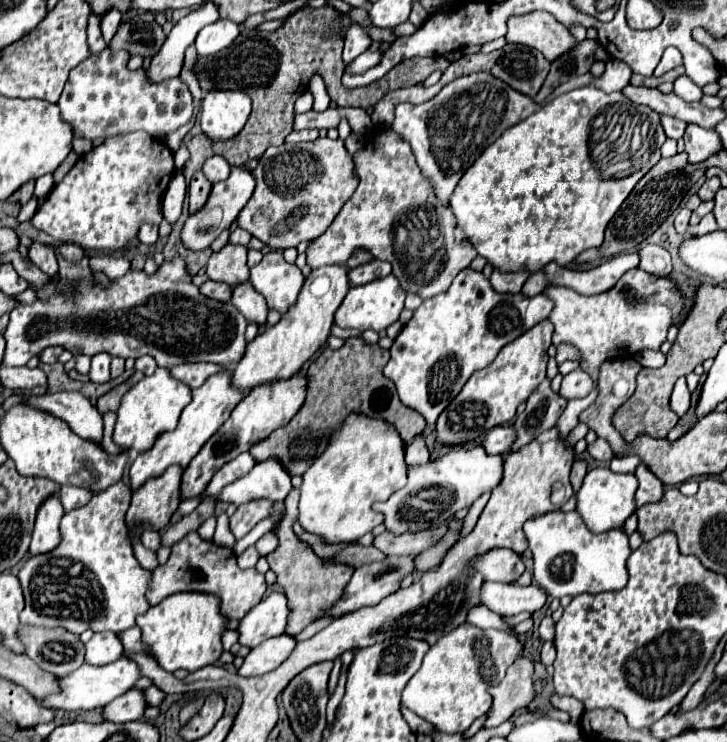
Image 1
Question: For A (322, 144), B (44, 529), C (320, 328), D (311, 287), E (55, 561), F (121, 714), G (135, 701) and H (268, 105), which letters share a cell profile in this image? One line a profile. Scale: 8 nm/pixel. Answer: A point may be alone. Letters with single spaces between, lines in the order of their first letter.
A
B
C D
E
F G
H

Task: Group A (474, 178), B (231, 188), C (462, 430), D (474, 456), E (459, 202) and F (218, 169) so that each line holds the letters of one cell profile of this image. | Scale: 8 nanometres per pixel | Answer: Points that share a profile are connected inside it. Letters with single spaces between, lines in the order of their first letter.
A E
B
C
D
F

